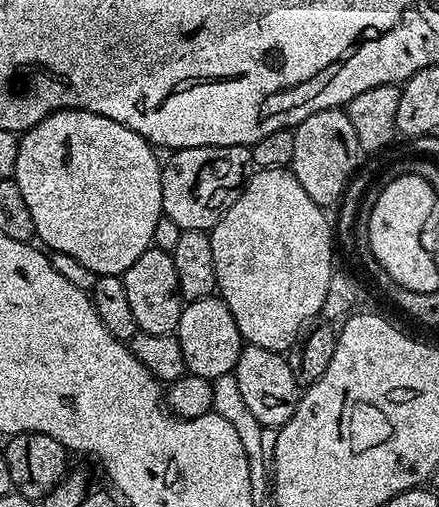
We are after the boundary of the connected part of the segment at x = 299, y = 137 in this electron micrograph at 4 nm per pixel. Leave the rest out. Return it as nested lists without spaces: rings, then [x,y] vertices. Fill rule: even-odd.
[[[330,107],[321,113],[305,117],[305,121],[294,128],[294,132],[293,161],[289,169],[295,174],[297,181],[301,181],[301,189],[305,189],[309,197],[313,197],[317,206],[330,208],[330,203],[335,203],[342,197],[361,158],[353,121],[349,121],[346,110]]]

